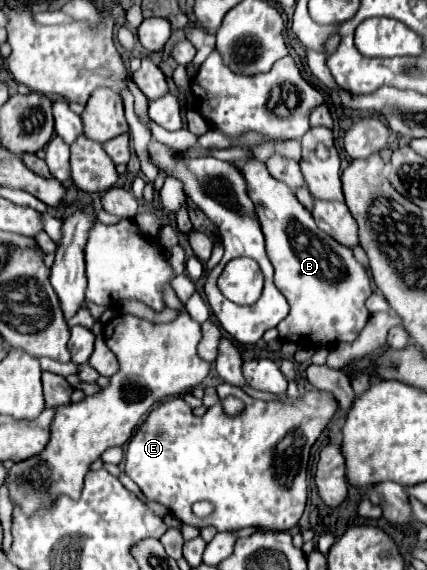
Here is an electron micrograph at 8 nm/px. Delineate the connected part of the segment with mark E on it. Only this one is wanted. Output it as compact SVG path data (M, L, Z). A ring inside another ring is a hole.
M218 384L216 394L220 402L210 406L200 418L192 414L192 408L182 398L170 398L158 404L128 442L124 472L140 486L148 500L170 508L172 514L184 524L196 528L214 526L218 532L246 526L256 526L262 530L292 530L298 524L308 498L306 468L310 448L334 416L338 408L336 398L324 390L308 390L300 398L284 396L282 400L264 402L250 398L238 386L230 384ZM228 396L244 402L244 410L240 414L228 416L224 412L222 400ZM198 500L208 500L214 506L214 512L208 518L198 518L192 512L192 504Z

